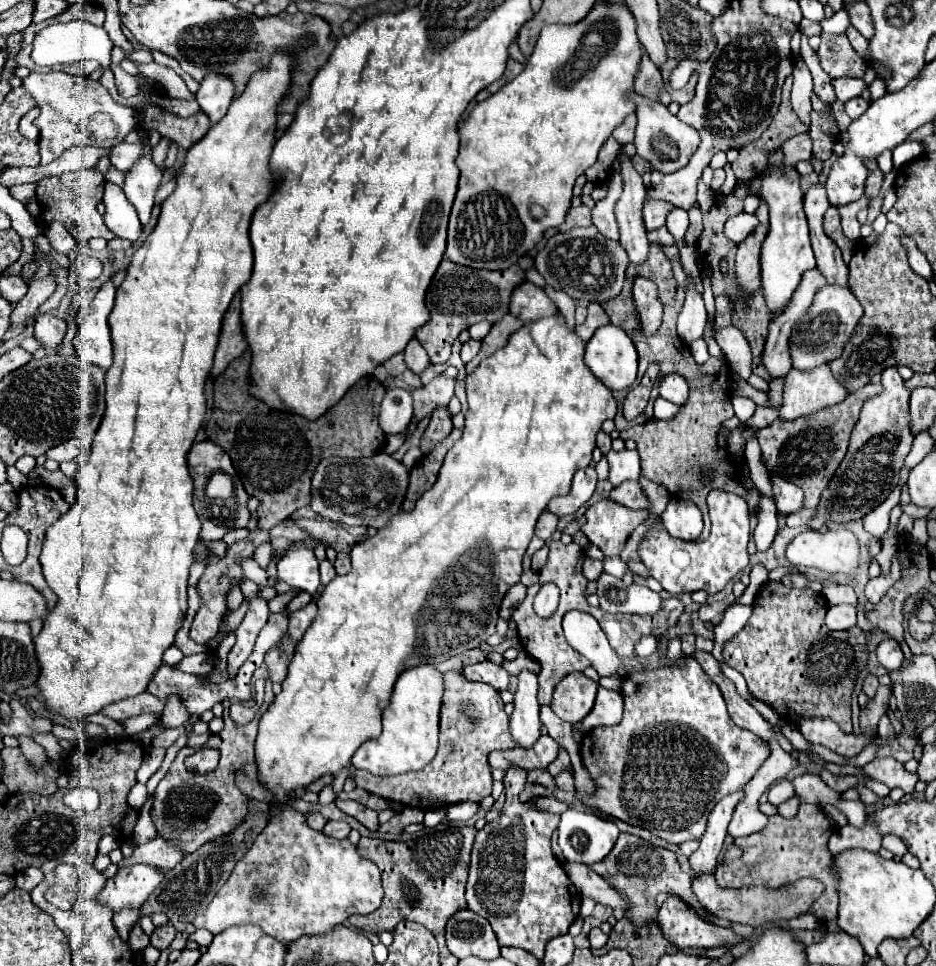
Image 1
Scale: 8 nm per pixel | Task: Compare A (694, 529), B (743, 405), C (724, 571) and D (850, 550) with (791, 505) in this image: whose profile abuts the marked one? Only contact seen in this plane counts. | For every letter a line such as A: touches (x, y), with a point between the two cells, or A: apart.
A: apart
B: apart
C: apart
D: apart

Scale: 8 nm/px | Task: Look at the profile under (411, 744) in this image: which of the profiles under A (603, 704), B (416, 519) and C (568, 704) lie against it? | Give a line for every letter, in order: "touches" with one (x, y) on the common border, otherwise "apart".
A: apart
B: touches (383, 710)
C: apart

